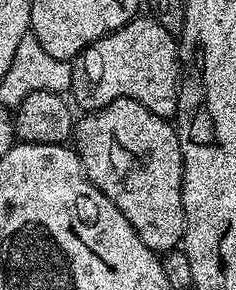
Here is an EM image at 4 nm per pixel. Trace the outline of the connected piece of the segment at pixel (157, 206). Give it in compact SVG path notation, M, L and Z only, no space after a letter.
M116 98L116 102L108 102L108 106L91 111L89 114L83 116L86 117L83 120L81 117L77 121L72 137L72 144L80 158L82 168L86 171L87 180L91 180L114 203L116 210L120 210L120 214L124 214L124 218L128 218L132 230L136 230L136 234L140 238L140 242L144 242L144 246L148 246L155 254L165 254L175 251L181 245L182 235L186 232L186 211L184 210L184 202L182 201L182 155L180 154L177 127L167 117L152 114L152 110L140 106L140 102L136 102L132 98Z

